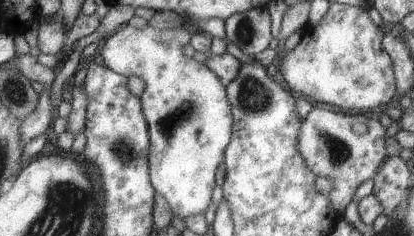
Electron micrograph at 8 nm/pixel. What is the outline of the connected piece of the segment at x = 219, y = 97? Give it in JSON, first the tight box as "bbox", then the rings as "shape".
{"bbox":[101,24,233,219],"shape":[[[185,24],[175,29],[155,29],[151,26],[136,29],[123,25],[116,33],[104,38],[101,57],[104,66],[114,73],[141,77],[145,91],[141,95],[143,116],[149,125],[149,177],[155,192],[162,195],[171,209],[173,218],[186,219],[205,213],[212,203],[212,192],[216,186],[217,169],[224,162],[224,154],[233,133],[232,108],[227,98],[226,86],[206,64],[198,63],[183,54],[183,47],[191,44],[197,53],[210,55],[213,37],[198,27]]]}

